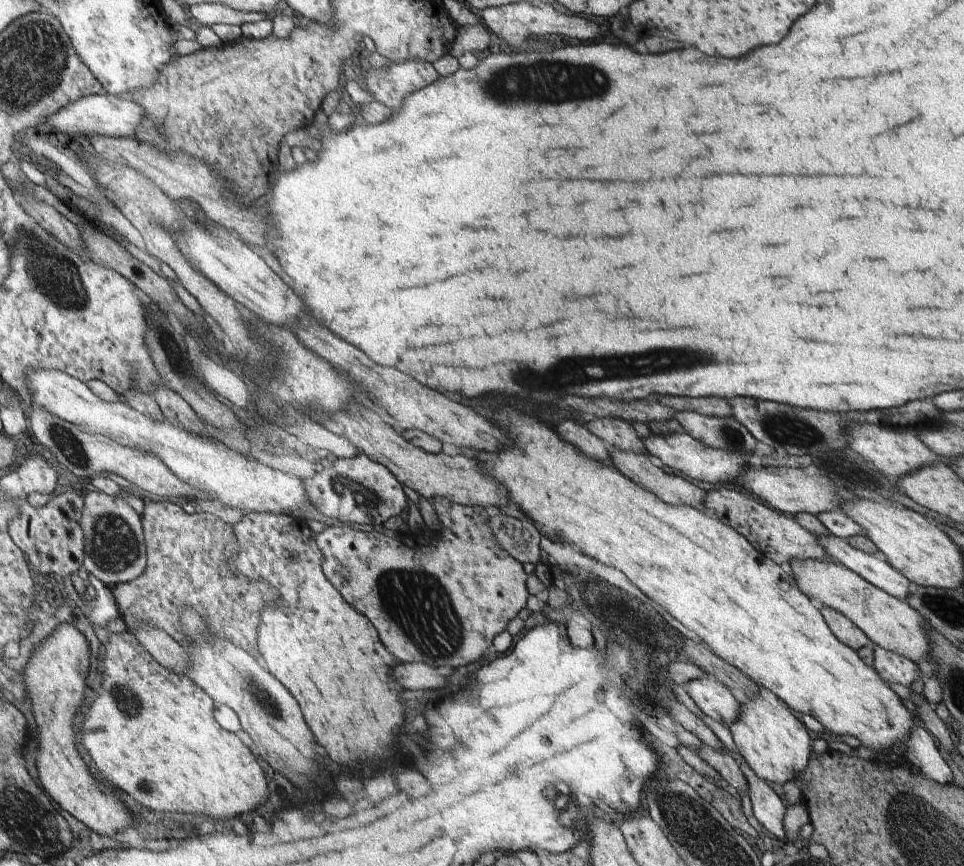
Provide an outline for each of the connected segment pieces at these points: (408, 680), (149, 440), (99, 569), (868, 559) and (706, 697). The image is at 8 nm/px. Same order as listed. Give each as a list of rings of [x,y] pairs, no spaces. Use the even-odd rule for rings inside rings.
[[[423,662],[400,663],[393,669],[393,677],[408,690],[438,690],[446,686],[446,676]]]
[[[28,369],[27,382],[25,388],[31,392],[31,406],[43,408],[88,434],[101,434],[122,446],[154,453],[175,471],[178,478],[206,491],[212,498],[228,506],[252,513],[286,513],[306,521],[300,508],[304,503],[312,505],[312,502],[301,479],[290,478],[258,460],[248,460],[223,444],[188,431],[186,427],[166,420],[156,420],[132,406],[126,399],[105,401],[87,383],[80,382],[80,379],[65,372],[56,369]]]
[[[135,485],[124,487],[121,493],[114,496],[100,492],[96,488],[84,496],[82,528],[85,534],[85,557],[83,566],[89,574],[110,587],[134,580],[144,572],[147,565],[141,516],[128,505],[125,493],[139,497],[145,504],[151,501],[148,497],[141,498]]]
[[[831,533],[820,535],[817,539],[824,547],[825,553],[834,561],[858,573],[864,580],[890,596],[906,600],[911,581],[892,568],[883,557],[874,551],[850,546],[846,539]]]
[[[704,674],[685,682],[685,690],[696,706],[716,722],[728,724],[730,727],[742,713],[741,703],[735,699],[731,690],[712,674]]]

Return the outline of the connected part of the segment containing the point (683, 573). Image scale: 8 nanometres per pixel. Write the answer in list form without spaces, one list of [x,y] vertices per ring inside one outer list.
[[[500,407],[492,420],[511,435],[511,445],[494,453],[482,451],[478,458],[483,460],[491,477],[507,491],[510,504],[516,504],[546,535],[552,537],[558,532],[561,540],[570,546],[574,544],[580,554],[588,554],[610,568],[622,570],[634,586],[638,586],[650,600],[654,598],[658,606],[688,630],[696,632],[712,648],[711,651],[728,664],[732,664],[734,650],[734,666],[774,692],[798,716],[810,714],[826,730],[854,736],[868,748],[892,748],[896,742],[905,742],[904,752],[907,752],[907,740],[915,727],[914,718],[905,707],[908,703],[890,689],[873,667],[862,662],[857,651],[835,637],[820,611],[797,587],[794,576],[786,567],[762,556],[743,534],[706,510],[687,504],[664,504],[652,492],[624,478],[614,466],[608,468],[608,464],[584,456],[536,416],[511,407]]]

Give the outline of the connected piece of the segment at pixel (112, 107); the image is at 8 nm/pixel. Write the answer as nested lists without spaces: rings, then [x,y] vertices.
[[[102,93],[101,95],[88,95],[79,98],[68,106],[59,110],[49,119],[49,124],[60,132],[65,132],[71,136],[91,136],[93,134],[114,136],[114,137],[134,137],[137,128],[141,128],[141,122],[145,118],[145,112],[132,98]]]

